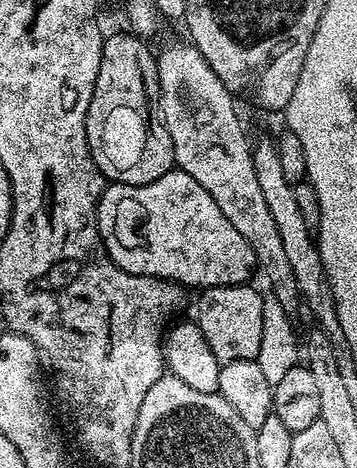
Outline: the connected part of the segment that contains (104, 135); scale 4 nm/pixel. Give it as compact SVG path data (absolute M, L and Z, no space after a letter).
M131 31L105 36L102 63L94 83L94 95L86 111L86 139L94 163L109 182L117 185L145 185L162 179L176 164L174 143L160 115L160 84L156 70L156 53L149 42Z

